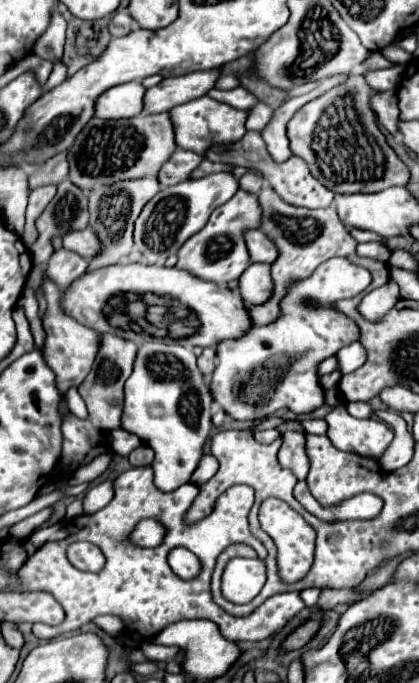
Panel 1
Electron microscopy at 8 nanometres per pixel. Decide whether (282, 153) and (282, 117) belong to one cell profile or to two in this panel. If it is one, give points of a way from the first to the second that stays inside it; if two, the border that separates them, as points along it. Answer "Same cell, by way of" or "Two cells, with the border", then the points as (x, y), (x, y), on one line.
Same cell, by way of (277, 135)

